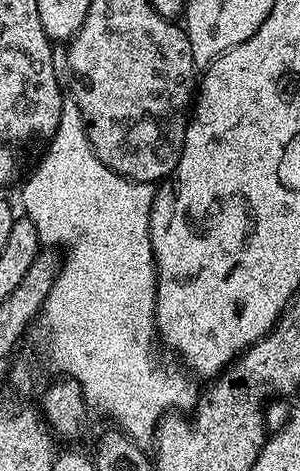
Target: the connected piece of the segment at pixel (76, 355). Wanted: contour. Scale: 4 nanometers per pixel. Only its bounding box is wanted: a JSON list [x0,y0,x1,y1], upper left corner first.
[21,97,190,445]

